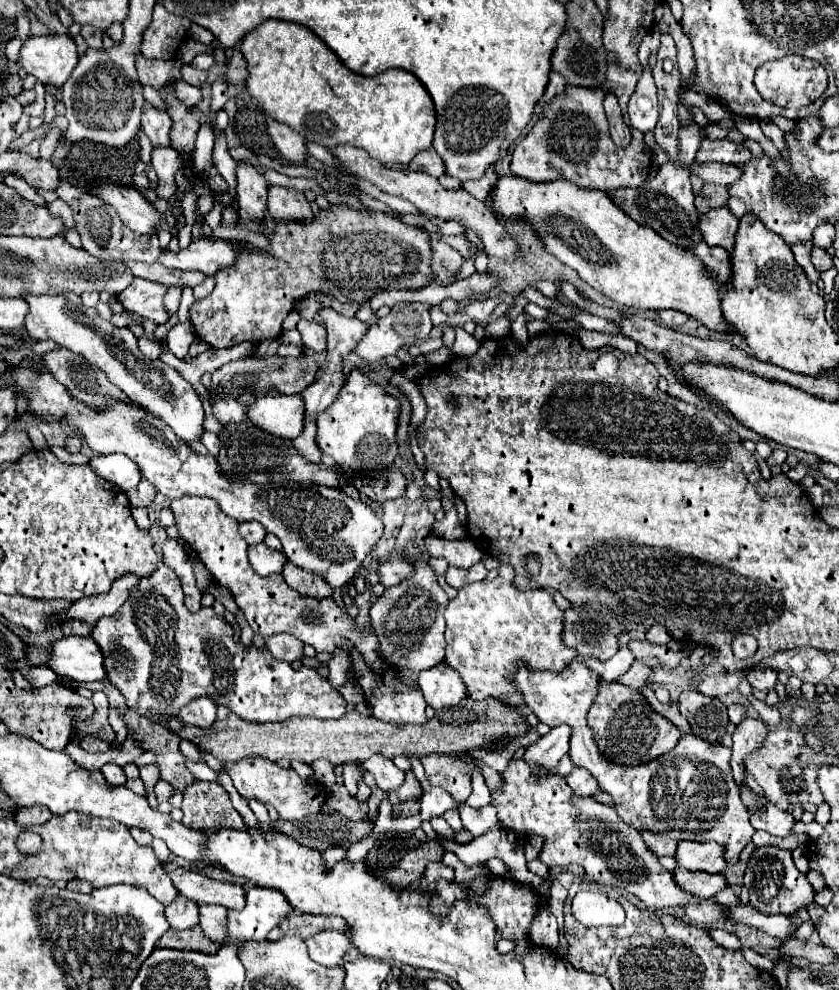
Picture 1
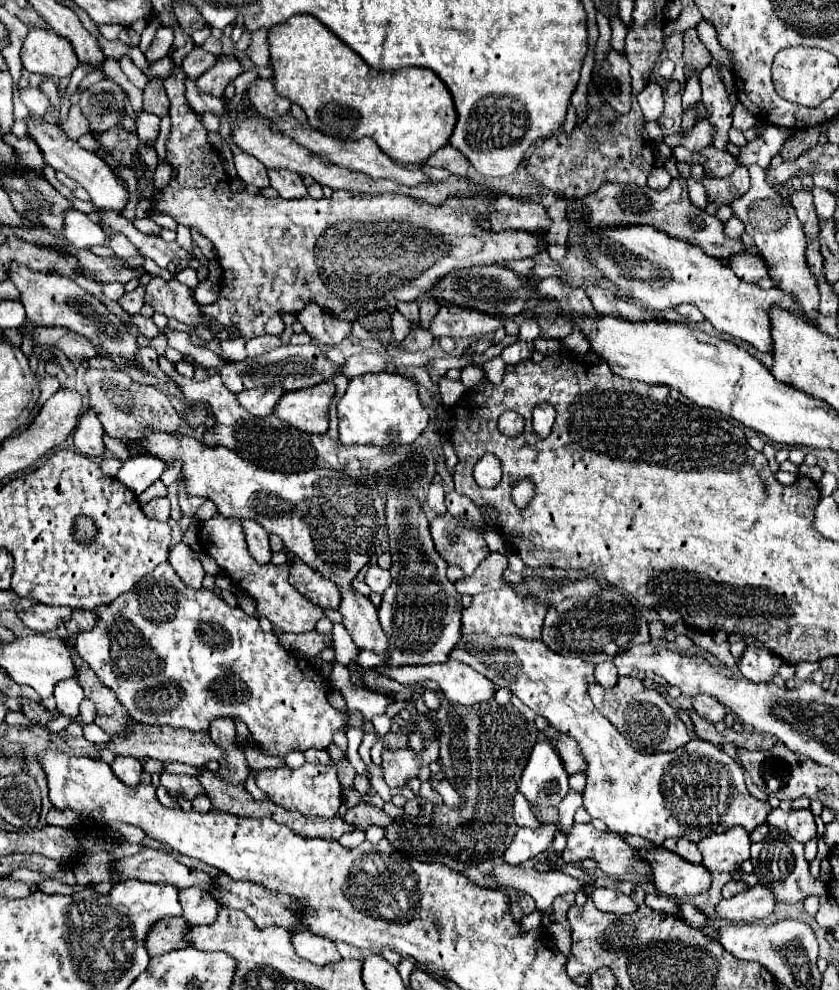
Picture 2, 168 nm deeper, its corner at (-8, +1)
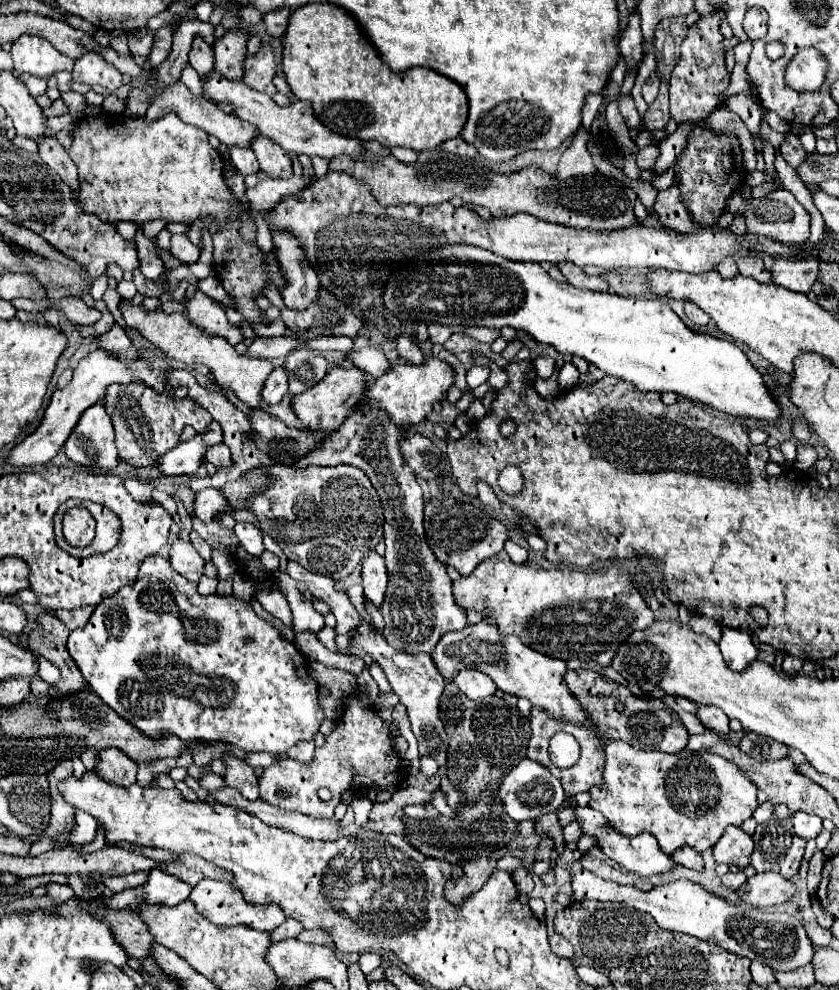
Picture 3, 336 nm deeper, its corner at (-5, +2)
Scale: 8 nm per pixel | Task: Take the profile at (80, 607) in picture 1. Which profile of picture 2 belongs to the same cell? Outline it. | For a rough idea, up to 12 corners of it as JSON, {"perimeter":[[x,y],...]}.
{"perimeter":[[34,604],[18,612],[24,626],[50,632],[72,608]]}

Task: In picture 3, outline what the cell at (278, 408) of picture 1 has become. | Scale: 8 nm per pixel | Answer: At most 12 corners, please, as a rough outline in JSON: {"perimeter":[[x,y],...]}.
{"perimeter":[[333,367],[291,399],[307,429],[331,433],[367,385],[361,369]]}

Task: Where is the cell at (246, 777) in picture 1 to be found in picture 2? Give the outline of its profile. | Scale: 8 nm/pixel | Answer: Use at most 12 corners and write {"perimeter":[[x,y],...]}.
{"perimeter":[[334,764],[260,770],[274,804],[334,818],[342,804]]}

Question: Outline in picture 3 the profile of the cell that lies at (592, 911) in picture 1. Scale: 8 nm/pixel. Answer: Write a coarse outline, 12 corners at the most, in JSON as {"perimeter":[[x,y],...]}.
{"perimeter":[[581,869],[575,901],[619,901],[669,931],[795,971],[813,959],[799,919],[727,905],[673,881],[643,893]]}

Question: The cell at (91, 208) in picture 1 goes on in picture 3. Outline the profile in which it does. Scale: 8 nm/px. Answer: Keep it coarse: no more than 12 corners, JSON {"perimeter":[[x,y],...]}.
{"perimeter":[[55,137],[43,141],[39,157],[79,191],[79,175]]}

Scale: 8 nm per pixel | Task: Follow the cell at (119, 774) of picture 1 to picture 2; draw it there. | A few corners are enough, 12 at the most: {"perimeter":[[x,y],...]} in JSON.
{"perimeter":[[116,756],[112,772],[128,786],[136,786],[142,762]]}

